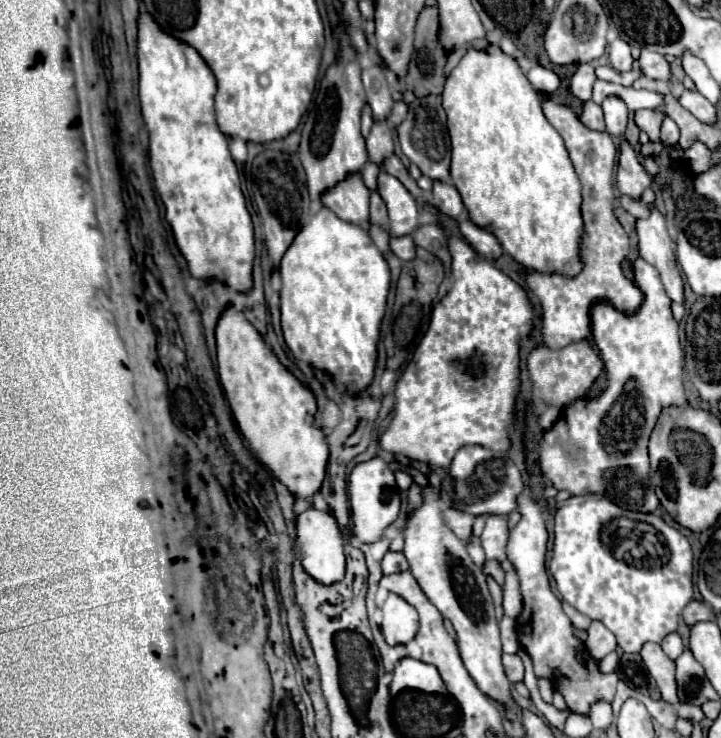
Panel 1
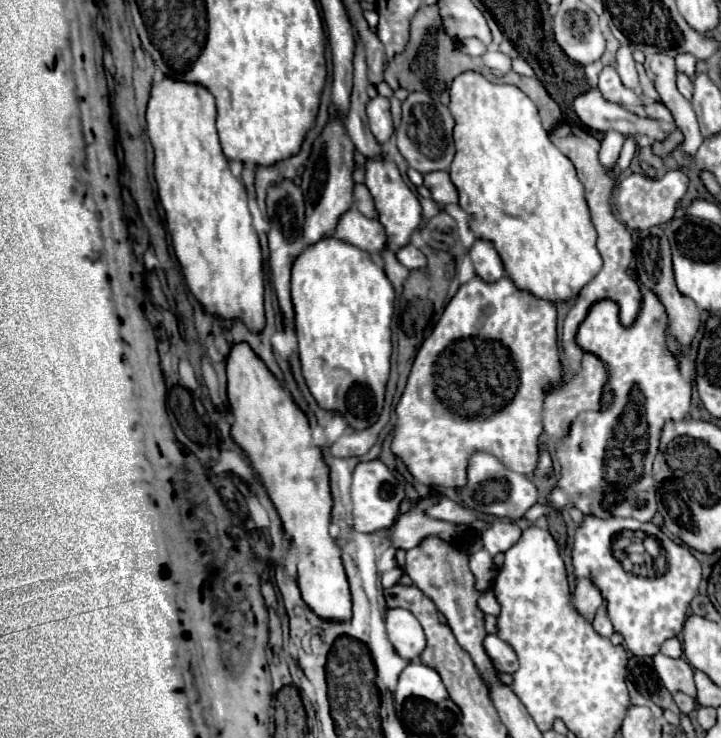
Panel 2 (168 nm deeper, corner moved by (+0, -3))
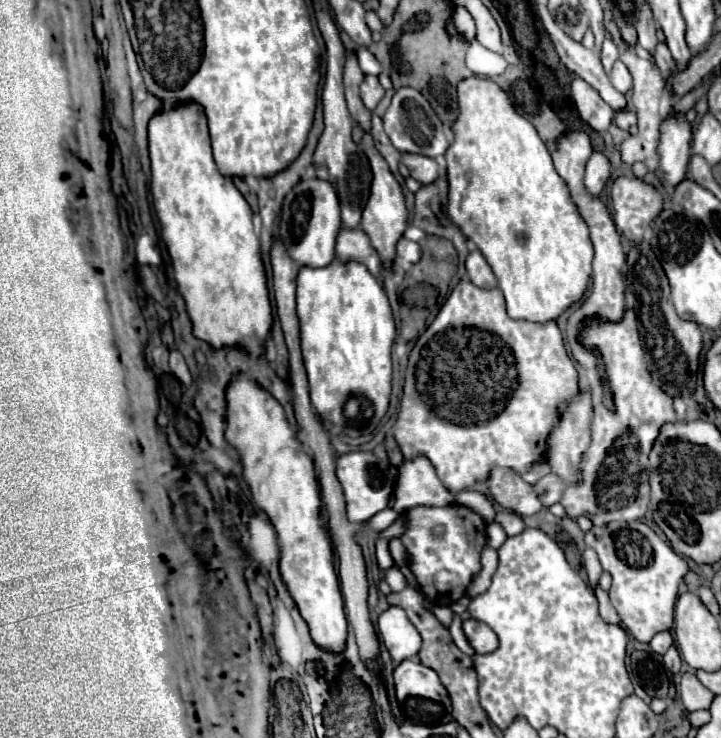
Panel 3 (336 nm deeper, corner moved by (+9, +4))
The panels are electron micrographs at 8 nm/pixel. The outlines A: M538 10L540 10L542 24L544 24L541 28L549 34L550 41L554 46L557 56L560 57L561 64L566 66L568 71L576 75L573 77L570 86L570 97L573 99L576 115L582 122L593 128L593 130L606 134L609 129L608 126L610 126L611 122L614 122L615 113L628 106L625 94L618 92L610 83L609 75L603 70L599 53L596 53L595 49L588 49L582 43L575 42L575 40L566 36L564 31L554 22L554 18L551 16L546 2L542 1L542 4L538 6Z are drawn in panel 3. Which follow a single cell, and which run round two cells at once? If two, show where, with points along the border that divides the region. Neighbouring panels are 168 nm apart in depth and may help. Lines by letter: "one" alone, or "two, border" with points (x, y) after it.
A: two, border (576, 76), (582, 77), (587, 81), (615, 112)

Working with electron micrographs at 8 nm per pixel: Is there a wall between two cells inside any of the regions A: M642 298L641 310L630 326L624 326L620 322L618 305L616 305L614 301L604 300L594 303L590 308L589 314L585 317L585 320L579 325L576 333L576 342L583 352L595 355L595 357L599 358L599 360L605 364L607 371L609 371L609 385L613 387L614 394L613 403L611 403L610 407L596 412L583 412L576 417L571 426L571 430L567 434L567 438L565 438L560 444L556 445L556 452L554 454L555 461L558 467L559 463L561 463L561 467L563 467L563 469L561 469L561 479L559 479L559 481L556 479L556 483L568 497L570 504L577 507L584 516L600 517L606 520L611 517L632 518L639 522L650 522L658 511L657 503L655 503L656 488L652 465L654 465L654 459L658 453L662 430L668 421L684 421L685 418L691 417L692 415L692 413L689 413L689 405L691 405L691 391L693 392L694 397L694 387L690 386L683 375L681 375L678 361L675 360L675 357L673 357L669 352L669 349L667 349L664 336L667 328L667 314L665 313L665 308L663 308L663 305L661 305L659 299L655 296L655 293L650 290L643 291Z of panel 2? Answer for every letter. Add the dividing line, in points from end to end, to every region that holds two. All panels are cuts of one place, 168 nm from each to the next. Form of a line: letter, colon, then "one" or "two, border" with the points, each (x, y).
A: one

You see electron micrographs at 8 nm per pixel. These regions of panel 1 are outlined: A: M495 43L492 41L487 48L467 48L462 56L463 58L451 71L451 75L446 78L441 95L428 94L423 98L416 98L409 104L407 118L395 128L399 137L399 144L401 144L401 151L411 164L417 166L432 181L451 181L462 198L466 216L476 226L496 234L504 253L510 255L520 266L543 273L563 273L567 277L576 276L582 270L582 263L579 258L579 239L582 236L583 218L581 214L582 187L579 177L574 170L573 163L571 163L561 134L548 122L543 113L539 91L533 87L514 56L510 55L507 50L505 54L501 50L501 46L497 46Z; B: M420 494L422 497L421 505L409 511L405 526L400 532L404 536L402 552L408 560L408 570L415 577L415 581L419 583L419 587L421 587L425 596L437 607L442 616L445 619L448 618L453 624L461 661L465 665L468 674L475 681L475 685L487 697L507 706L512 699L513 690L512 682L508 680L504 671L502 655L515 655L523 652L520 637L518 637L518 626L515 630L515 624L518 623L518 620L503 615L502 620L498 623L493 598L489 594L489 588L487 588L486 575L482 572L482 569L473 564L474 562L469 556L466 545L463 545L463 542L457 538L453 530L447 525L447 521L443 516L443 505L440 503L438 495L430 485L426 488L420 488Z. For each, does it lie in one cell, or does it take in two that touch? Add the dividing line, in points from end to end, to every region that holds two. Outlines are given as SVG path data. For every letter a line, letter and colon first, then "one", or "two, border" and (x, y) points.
A: two, border (441, 95), (441, 105), (445, 113), (445, 124), (450, 143), (450, 180)
B: two, border (498, 623), (501, 651), (504, 654)

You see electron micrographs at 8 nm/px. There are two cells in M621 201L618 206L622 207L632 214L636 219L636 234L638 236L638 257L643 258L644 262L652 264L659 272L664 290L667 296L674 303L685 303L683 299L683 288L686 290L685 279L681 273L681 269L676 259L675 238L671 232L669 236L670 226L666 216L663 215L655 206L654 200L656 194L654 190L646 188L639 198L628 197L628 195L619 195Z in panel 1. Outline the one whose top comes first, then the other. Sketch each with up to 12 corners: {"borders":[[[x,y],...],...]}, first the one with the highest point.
{"borders":[[[650,187],[639,198],[619,195],[618,206],[645,219],[656,194]],[[648,205],[636,219],[638,257],[659,272],[674,303],[685,279],[666,216]]]}

